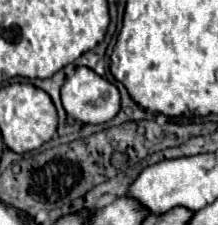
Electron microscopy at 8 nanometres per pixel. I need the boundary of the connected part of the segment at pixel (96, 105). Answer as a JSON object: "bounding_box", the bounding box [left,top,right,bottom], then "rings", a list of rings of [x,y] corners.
{"bounding_box":[62,66,120,124],"rings":[[[78,66],[74,76],[68,78],[62,86],[62,106],[68,116],[76,118],[82,124],[104,124],[112,120],[120,110],[120,92],[106,78],[98,76],[94,70]]]}

